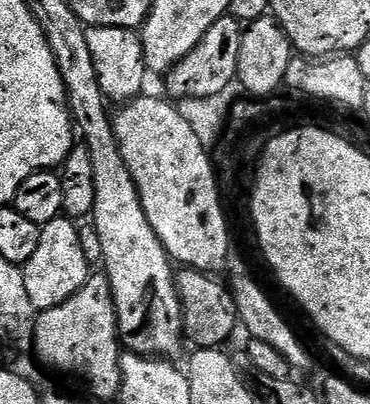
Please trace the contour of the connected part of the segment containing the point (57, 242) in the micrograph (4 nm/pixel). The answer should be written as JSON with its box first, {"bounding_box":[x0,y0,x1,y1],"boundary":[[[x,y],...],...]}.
{"bounding_box":[22,218,92,310],"boundary":[[[59,218],[41,225],[40,246],[28,258],[22,268],[24,290],[28,290],[28,298],[36,310],[55,308],[72,294],[79,292],[92,275],[92,266],[85,261],[83,247],[80,246],[79,225],[69,218]]]}

